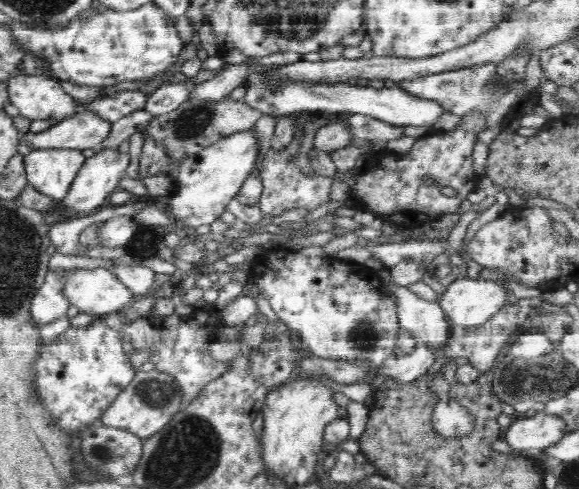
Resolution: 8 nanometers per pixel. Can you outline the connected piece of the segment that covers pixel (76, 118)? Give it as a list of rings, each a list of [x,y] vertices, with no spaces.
[[[82,108],[59,123],[39,133],[23,135],[21,143],[30,143],[35,148],[65,147],[97,150],[101,143],[111,135],[113,120],[103,118],[99,112]]]

